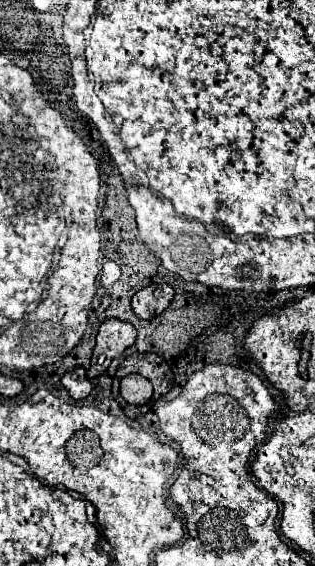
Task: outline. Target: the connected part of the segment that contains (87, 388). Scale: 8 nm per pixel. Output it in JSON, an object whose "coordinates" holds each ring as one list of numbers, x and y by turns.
{"coordinates":[[73,368,73,370,65,372,61,378,61,384,69,392,69,396,75,400,81,400,81,398,89,396,89,392,91,392,91,384,89,384,89,378,83,368]]}

